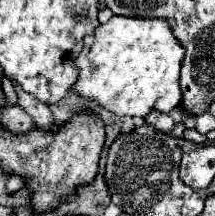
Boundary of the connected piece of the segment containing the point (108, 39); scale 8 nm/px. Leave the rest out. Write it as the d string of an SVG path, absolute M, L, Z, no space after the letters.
M113 16L107 24L99 24L91 36L85 36L83 50L75 60L77 80L73 90L97 102L105 110L113 112L115 116L141 116L145 118L151 110L171 112L181 102L181 88L179 88L179 70L185 52L177 38L173 36L167 20L145 20L145 18L127 18L127 16Z

